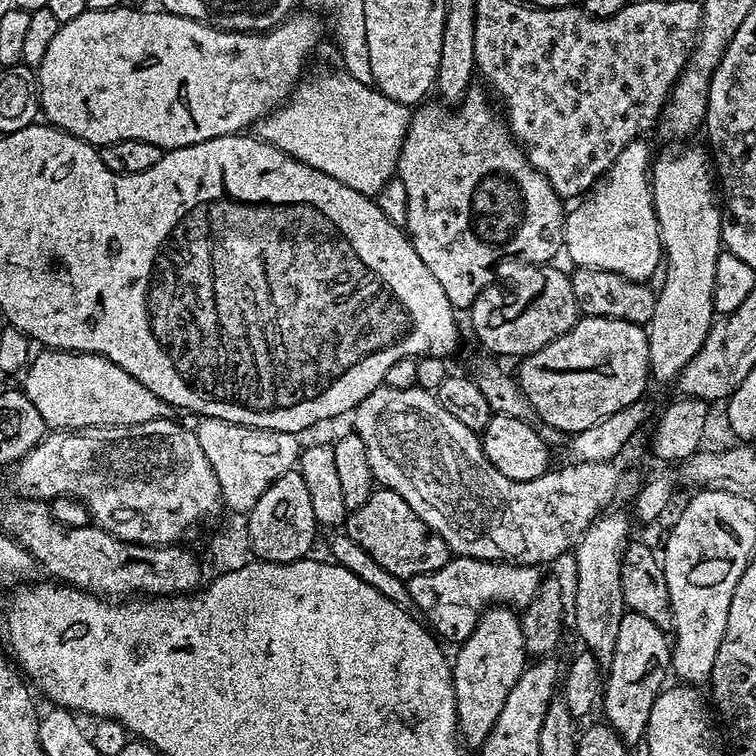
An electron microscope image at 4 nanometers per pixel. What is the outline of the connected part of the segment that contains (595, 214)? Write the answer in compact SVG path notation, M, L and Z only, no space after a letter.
M647 139L632 140L614 158L610 170L596 179L584 193L577 208L569 207L564 217L563 251L573 260L576 268L594 268L622 274L641 282L651 281L651 276L662 264L660 227L656 207L652 201L650 169L654 151Z

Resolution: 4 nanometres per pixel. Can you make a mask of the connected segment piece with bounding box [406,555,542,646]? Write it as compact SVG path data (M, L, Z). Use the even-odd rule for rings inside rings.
M453 555L442 566L433 572L407 577L406 583L410 592L410 598L414 598L416 612L426 621L427 627L441 641L453 640L453 645L460 645L474 630L476 623L480 621L480 615L493 604L496 606L511 606L516 610L523 610L530 604L542 581L542 573L539 567L530 564L513 564L511 562L497 562L495 560L479 560L469 556Z

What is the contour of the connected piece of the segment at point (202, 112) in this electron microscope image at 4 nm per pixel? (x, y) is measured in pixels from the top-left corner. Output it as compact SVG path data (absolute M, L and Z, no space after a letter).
M121 6L114 10L102 10L101 12L86 11L78 14L78 18L63 21L58 34L54 34L54 38L50 41L50 47L46 49L46 58L42 58L38 69L40 111L43 119L52 127L60 128L63 132L69 132L71 136L77 136L88 144L97 146L123 140L137 140L138 142L154 142L154 146L171 150L185 148L198 142L206 142L210 138L219 136L235 136L251 129L256 121L264 119L269 112L280 107L292 95L292 89L305 75L304 63L311 58L312 51L316 48L316 23L318 24L318 20L312 14L303 14L304 16L293 14L268 32L222 32L218 28L211 28L209 24L203 24L185 16L176 16L173 12L155 11L139 12L136 8Z

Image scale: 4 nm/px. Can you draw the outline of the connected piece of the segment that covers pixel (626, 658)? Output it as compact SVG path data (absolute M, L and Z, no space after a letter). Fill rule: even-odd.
M625 611L622 622L618 622L618 638L614 642L614 654L612 660L606 665L606 679L602 684L602 709L603 719L612 725L624 743L635 746L636 743L645 739L648 731L648 719L654 702L660 697L662 689L670 676L670 665L672 663L672 650L670 640L666 637L665 629L660 628L650 618L642 618L642 614Z

